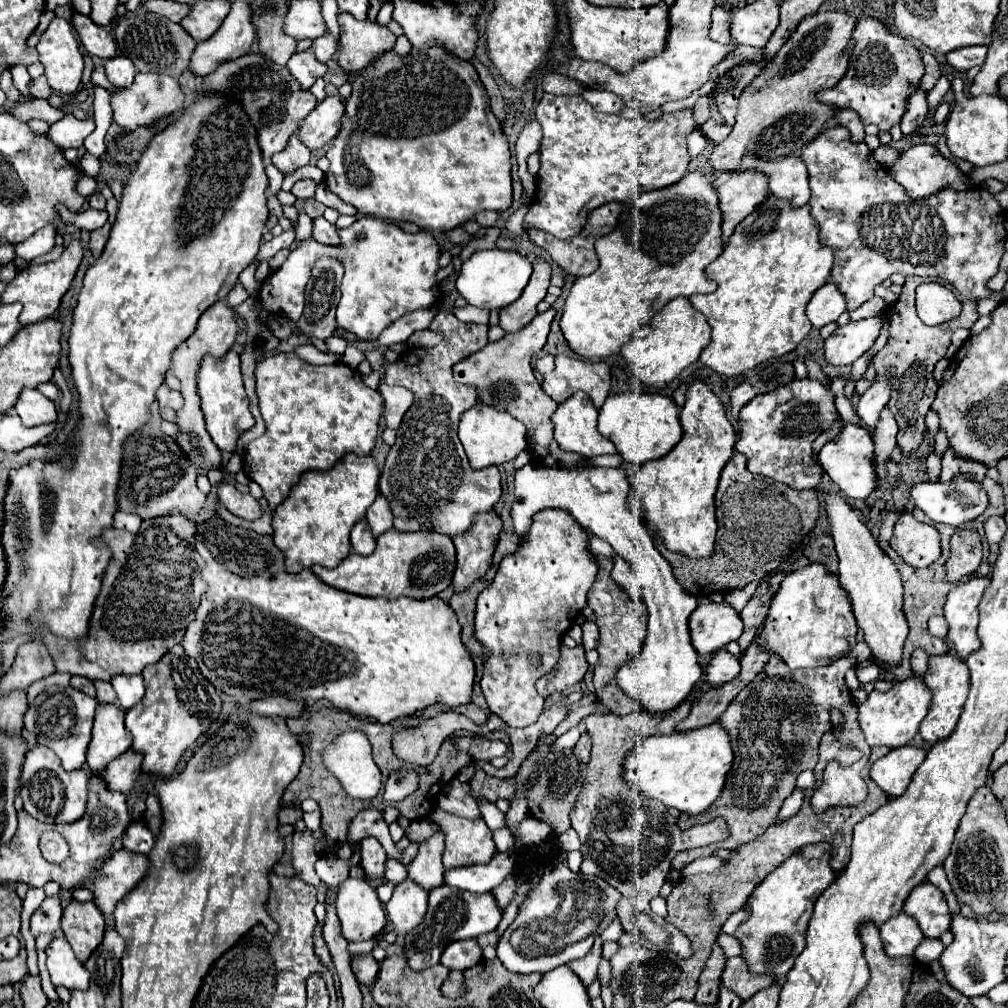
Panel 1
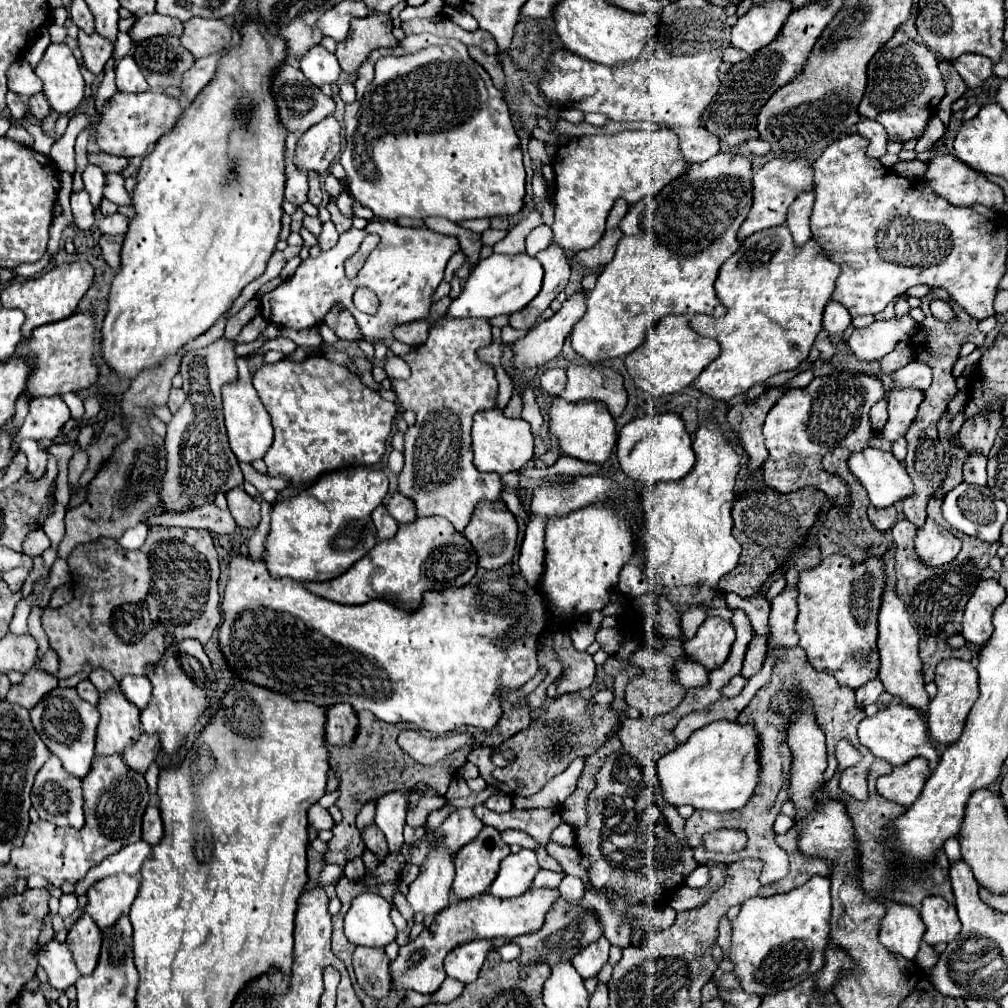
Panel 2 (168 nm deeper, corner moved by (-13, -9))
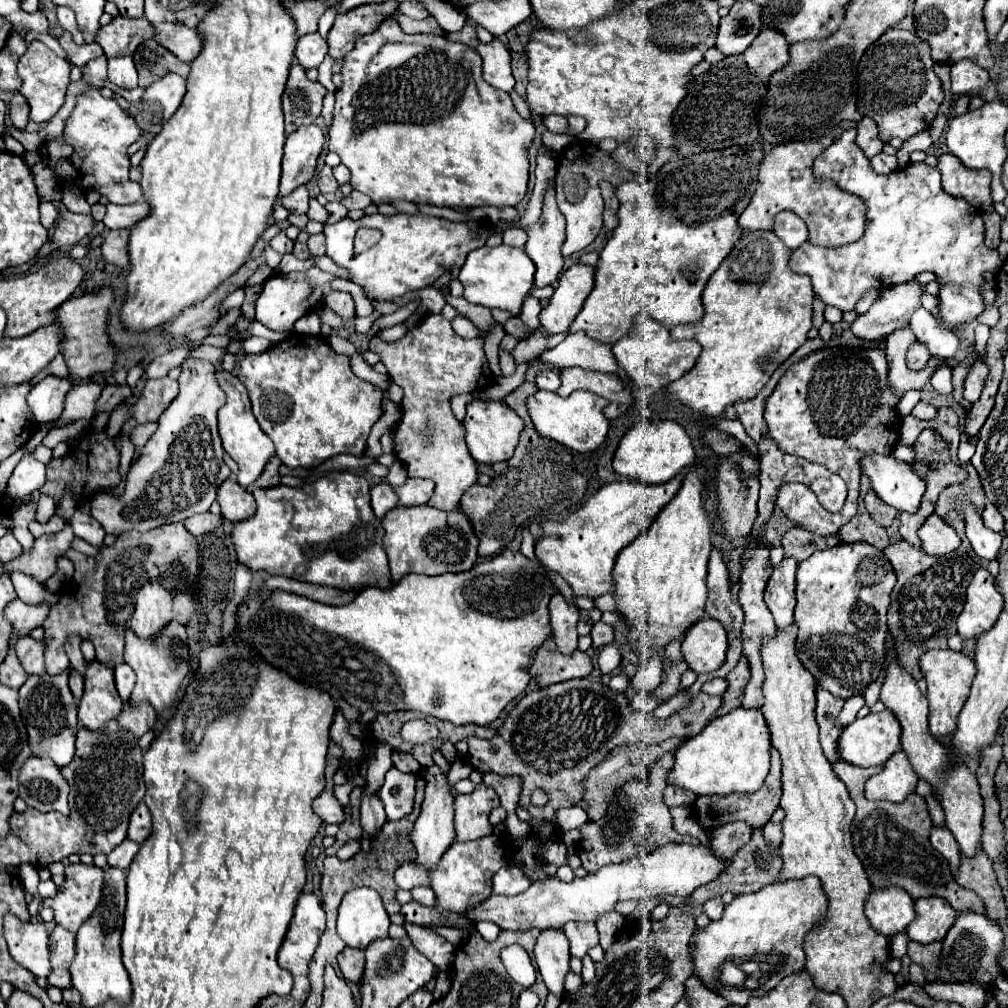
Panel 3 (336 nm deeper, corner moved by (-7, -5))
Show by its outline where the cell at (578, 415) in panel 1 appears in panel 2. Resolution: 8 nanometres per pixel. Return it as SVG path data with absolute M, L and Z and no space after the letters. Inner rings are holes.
M557 398L551 404L549 410L549 424L551 424L551 432L559 438L559 446L561 450L577 460L585 460L585 462L595 462L595 464L605 464L615 448L617 442L617 430L615 430L615 420L613 416L607 412L607 408L599 402L565 402L561 398Z

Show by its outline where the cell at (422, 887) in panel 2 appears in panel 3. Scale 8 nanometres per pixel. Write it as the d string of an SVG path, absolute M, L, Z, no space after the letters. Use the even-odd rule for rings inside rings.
M431 764L427 768L423 768L423 776L427 780L427 788L425 788L425 800L423 800L423 808L419 818L413 824L413 832L409 834L409 840L413 842L415 850L417 850L417 862L425 864L429 870L441 860L441 856L445 854L445 850L455 842L455 828L453 828L453 788L447 780L447 774L437 766Z

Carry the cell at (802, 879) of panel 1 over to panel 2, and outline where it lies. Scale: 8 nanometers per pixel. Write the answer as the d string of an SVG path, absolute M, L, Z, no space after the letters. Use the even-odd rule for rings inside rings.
M813 876L811 880L807 880L807 884L791 890L791 892L783 892L783 894L775 894L775 896L769 896L769 898L749 898L743 906L741 906L741 912L737 916L737 920L733 922L733 944L731 944L731 960L735 962L735 974L741 978L741 986L745 992L749 994L757 994L757 996L765 996L765 994L773 994L777 990L787 990L787 988L793 988L797 986L799 982L807 980L807 976L813 976L817 974L821 968L823 968L823 950L829 942L829 916L831 916L831 894L829 894L829 878L825 876Z

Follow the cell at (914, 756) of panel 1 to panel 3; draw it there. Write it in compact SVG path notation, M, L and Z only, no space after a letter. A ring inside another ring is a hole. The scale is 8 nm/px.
M903 750L895 752L883 766L883 770L871 776L865 782L865 798L867 800L887 800L887 802L903 802L909 794L915 792L917 774L913 772L909 758Z

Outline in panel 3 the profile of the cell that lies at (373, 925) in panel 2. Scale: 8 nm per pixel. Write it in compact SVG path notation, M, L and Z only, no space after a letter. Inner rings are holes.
M357 888L345 894L339 906L337 934L347 946L365 950L371 940L387 938L387 930L389 916L373 888Z

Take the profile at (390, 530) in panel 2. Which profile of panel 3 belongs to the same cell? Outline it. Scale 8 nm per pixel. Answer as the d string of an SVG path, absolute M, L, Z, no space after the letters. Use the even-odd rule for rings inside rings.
M379 482L371 488L371 508L375 516L381 520L391 508L397 506L397 494L389 482Z

